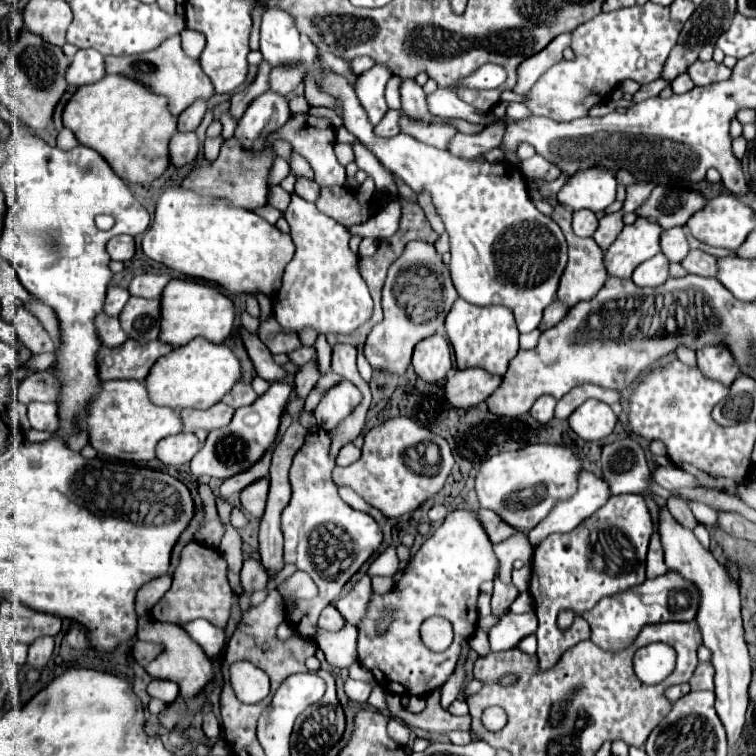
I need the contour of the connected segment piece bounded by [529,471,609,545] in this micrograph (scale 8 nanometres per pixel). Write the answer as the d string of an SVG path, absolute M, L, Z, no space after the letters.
M581 471L577 493L571 495L569 499L557 501L551 513L533 531L529 531L531 545L535 545L537 541L545 539L551 533L573 531L573 527L577 527L581 521L591 517L599 507L603 507L607 499L609 489L605 487L605 483L601 483L601 477L589 471Z

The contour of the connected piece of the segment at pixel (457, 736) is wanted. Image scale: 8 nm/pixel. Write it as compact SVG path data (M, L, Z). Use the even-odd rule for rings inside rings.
M443 731L443 735L445 737L449 737L449 741L451 743L455 743L455 745L467 745L467 743L471 743L473 739L471 739L471 733L469 731Z

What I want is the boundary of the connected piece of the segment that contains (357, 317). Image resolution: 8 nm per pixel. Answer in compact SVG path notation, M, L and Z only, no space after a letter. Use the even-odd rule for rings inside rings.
M295 193L285 211L285 219L291 225L291 239L297 251L285 267L279 291L271 295L273 315L279 325L295 333L311 327L323 335L353 333L365 325L373 315L373 299L359 273L359 257L349 249L349 229L319 213L313 203L305 203Z

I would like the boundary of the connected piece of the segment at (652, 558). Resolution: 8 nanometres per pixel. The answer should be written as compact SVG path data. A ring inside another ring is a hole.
M657 533L651 535L651 543L649 543L649 553L647 553L647 577L655 577L667 573L665 561L663 561L663 547L661 547L661 539Z

